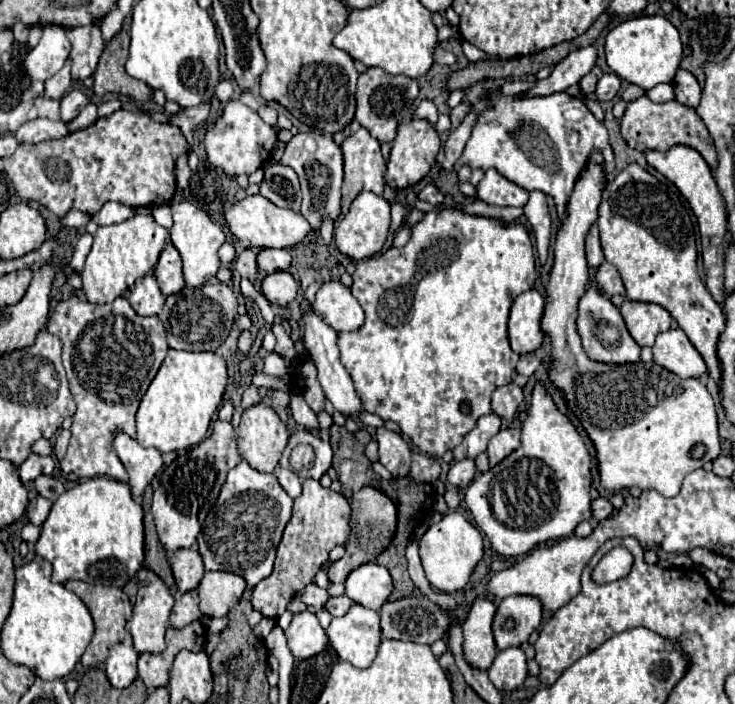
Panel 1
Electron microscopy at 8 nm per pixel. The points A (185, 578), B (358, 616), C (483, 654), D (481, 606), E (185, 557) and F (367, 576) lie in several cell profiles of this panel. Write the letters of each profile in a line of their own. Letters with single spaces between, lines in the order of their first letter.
A E
B
C D
F

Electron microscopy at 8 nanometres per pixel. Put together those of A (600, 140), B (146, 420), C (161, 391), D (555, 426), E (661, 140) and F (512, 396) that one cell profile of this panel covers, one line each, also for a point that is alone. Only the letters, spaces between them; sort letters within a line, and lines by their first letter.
A
B C
D
E
F

